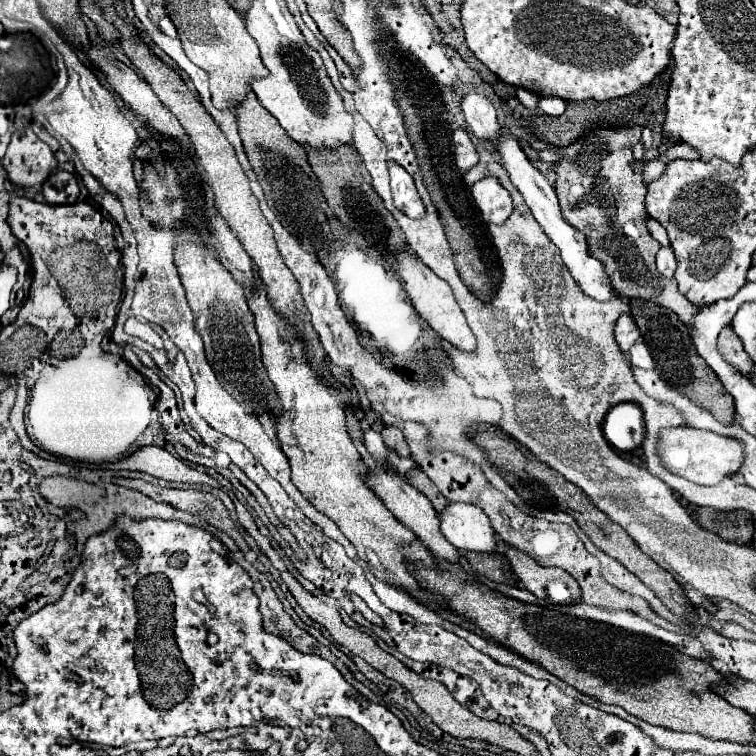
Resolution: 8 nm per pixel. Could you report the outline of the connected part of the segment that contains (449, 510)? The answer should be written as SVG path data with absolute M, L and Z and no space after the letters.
M449 503L441 513L441 531L445 539L461 551L495 553L497 533L489 517L471 503Z

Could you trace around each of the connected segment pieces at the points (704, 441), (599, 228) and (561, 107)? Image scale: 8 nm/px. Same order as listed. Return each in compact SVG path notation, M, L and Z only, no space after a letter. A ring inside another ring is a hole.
M691 427L661 429L657 439L657 453L665 469L697 485L715 485L721 479L739 471L743 463L743 445L737 439L729 439L711 431L701 431Z
M641 125L633 127L595 127L591 131L585 131L583 137L573 141L567 147L557 149L557 155L561 157L557 163L553 163L555 173L555 193L561 205L563 219L573 225L575 229L583 231L587 237L587 247L591 249L591 257L597 261L603 261L603 269L607 269L607 275L611 277L611 287L617 289L621 297L627 299L645 299L655 301L667 309L671 309L683 323L691 323L691 315L697 311L695 305L691 305L675 285L675 279L665 279L655 269L655 255L661 249L661 243L653 239L653 235L647 229L647 221L651 219L645 209L645 195L647 187L643 185L643 177L635 173L633 169L633 147L641 143Z
M541 95L537 105L545 115L561 115L565 111L565 101L555 95Z

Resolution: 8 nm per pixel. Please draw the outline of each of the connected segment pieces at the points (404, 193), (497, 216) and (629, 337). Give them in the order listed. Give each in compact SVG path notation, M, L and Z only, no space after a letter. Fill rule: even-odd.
M389 161L389 175L391 175L391 191L395 207L411 219L423 217L425 205L415 189L413 177L401 165L395 165L395 161Z
M485 177L485 179L477 181L471 187L471 195L473 195L483 219L489 223L503 223L513 211L509 191L505 187L501 187L495 177Z
M629 313L619 317L619 321L615 323L615 339L617 339L621 351L625 351L625 353L639 339L639 329L637 329L637 325Z

